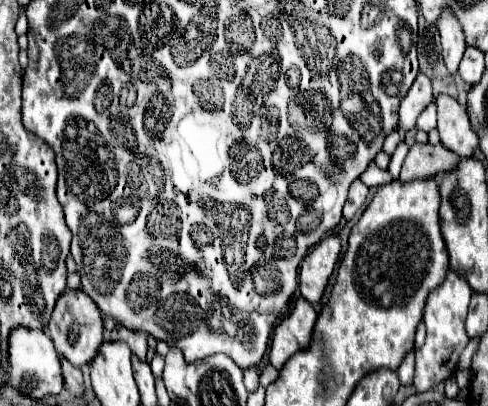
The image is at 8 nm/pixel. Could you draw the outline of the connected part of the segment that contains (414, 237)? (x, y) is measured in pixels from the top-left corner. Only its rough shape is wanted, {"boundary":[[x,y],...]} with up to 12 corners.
{"boundary":[[435,176],[379,186],[323,338],[356,388],[413,350],[443,282]]}

